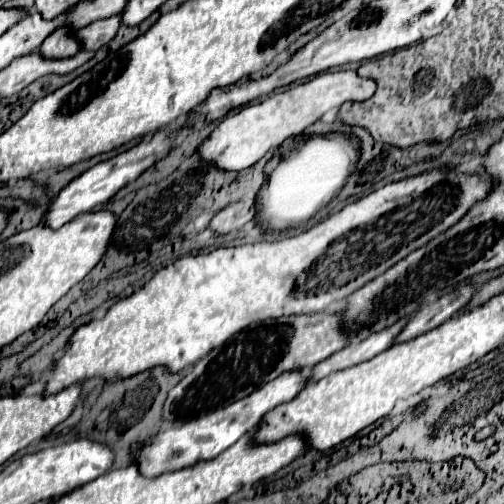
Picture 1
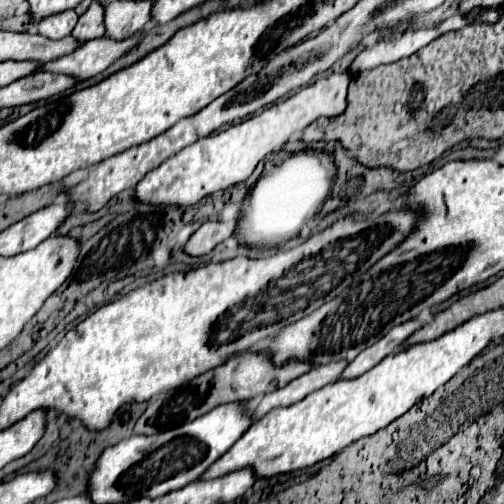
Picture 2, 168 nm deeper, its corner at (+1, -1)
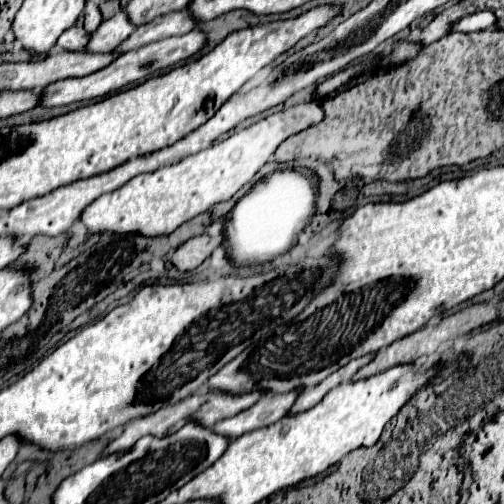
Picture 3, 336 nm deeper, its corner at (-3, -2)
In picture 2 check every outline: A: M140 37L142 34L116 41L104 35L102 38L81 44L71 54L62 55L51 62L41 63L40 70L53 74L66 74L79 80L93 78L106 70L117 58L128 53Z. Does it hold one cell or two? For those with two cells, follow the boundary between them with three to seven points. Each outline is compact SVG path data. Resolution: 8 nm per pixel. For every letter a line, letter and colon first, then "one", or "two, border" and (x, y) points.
A: one

